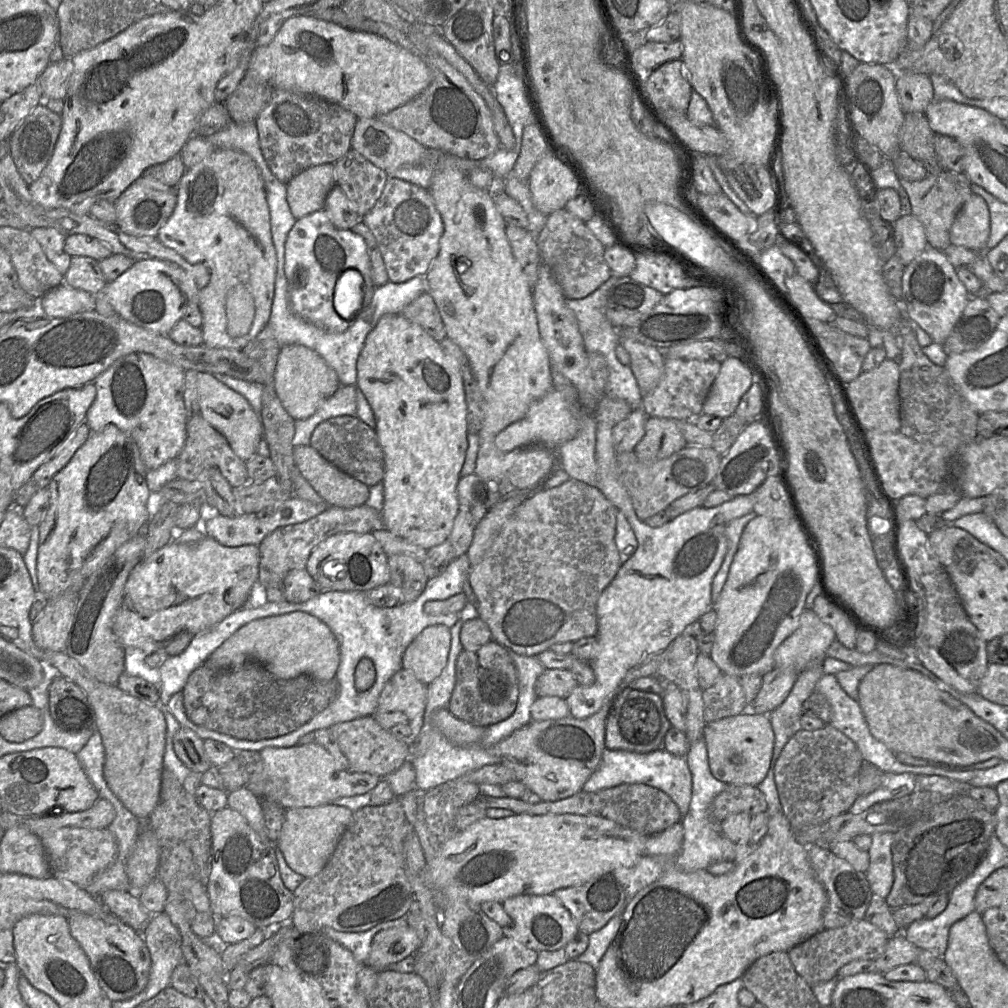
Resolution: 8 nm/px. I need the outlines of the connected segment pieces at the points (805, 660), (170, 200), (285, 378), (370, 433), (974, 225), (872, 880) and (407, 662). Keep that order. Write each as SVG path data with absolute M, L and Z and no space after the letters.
M812 609L802 611L797 629L774 652L774 669L805 669L813 661L821 661L836 639L831 626L822 622Z
M140 177L113 203L116 211L115 225L124 233L135 237L156 237L160 228L171 216L177 201L175 187L154 179Z
M292 344L280 347L273 377L273 389L287 413L294 420L312 416L326 399L341 386L338 376L315 351Z
M356 415L337 416L320 423L312 433L310 446L339 470L368 487L382 483L384 454L377 434Z
M976 194L963 205L950 229L950 242L973 251L985 251L990 234L990 213L985 200Z
M875 833L869 853L869 867L865 872L874 898L885 899L891 891L894 874L891 846L894 834Z
M438 624L422 630L406 648L402 656L402 668L411 671L422 683L431 684L446 666L451 644L450 629Z

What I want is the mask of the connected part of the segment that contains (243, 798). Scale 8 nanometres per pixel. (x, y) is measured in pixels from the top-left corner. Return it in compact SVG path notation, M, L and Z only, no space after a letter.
M243 786L229 791L227 806L238 811L265 843L270 843L275 847L277 841L272 841L266 834L262 802L247 787Z

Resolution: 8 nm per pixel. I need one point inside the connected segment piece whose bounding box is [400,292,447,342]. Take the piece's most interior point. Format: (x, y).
(422, 311)

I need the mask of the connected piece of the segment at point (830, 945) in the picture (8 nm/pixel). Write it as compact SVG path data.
M858 920L846 926L825 929L804 942L791 948L787 953L797 972L809 986L835 978L838 971L854 960L875 960L885 951L889 936L865 920Z

